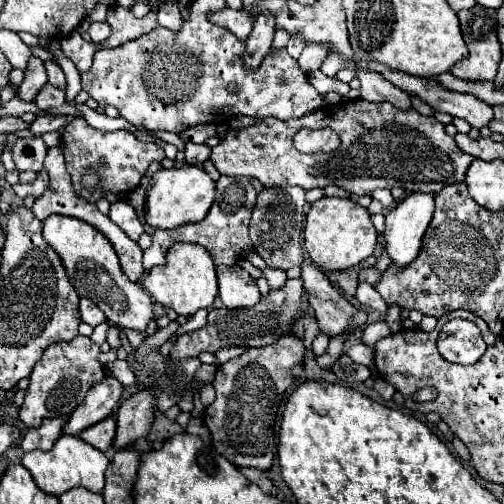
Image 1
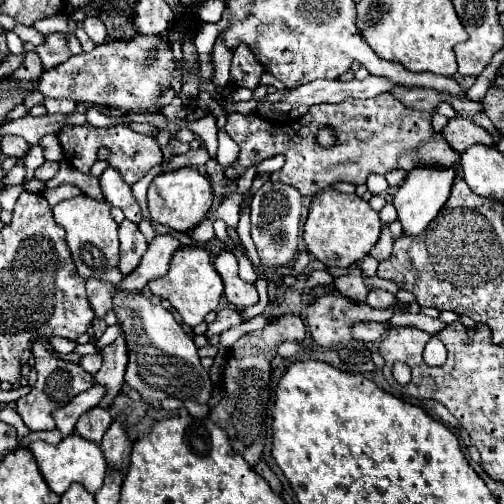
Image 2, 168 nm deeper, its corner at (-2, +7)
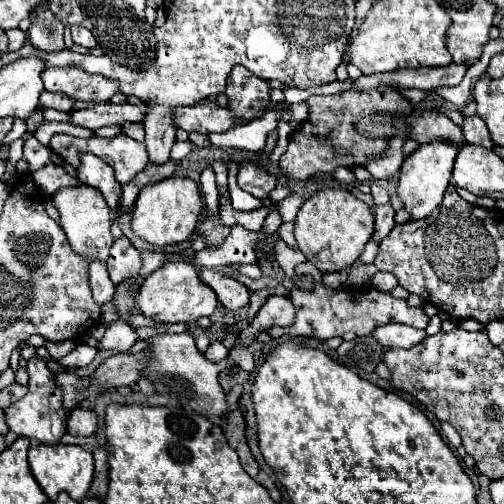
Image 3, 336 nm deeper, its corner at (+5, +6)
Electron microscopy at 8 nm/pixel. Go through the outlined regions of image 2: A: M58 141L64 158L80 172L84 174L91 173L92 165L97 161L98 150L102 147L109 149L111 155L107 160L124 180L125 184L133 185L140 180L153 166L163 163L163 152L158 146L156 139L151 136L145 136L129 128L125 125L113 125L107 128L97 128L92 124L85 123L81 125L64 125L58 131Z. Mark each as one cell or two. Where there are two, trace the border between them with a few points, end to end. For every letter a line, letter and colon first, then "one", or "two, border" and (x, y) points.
A: one

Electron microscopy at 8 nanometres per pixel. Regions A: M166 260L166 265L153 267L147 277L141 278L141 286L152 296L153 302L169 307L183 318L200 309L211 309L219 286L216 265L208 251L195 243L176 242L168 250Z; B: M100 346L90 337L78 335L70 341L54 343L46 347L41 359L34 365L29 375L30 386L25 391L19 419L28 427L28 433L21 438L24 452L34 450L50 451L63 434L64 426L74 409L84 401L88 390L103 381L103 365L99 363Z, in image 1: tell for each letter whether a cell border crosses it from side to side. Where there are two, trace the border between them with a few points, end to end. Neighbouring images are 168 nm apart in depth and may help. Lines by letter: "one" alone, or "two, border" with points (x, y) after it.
A: one
B: two, border (68, 416), (66, 414), (58, 414), (53, 417), (47, 417), (35, 428), (29, 428)

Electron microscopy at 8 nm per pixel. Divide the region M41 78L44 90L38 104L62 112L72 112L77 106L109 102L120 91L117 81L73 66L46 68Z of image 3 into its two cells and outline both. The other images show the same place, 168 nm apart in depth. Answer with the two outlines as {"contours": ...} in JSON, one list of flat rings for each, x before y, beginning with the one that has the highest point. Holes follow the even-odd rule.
{"contours":[[[73,66,46,68,41,78,44,90,65,93,76,101,77,106,109,102,120,91,117,81]],[[43,90,40,94,39,103,46,108,53,108,62,112,72,112,72,109,77,107,76,101,72,97,69,97,69,95,49,92,47,90]]]}

